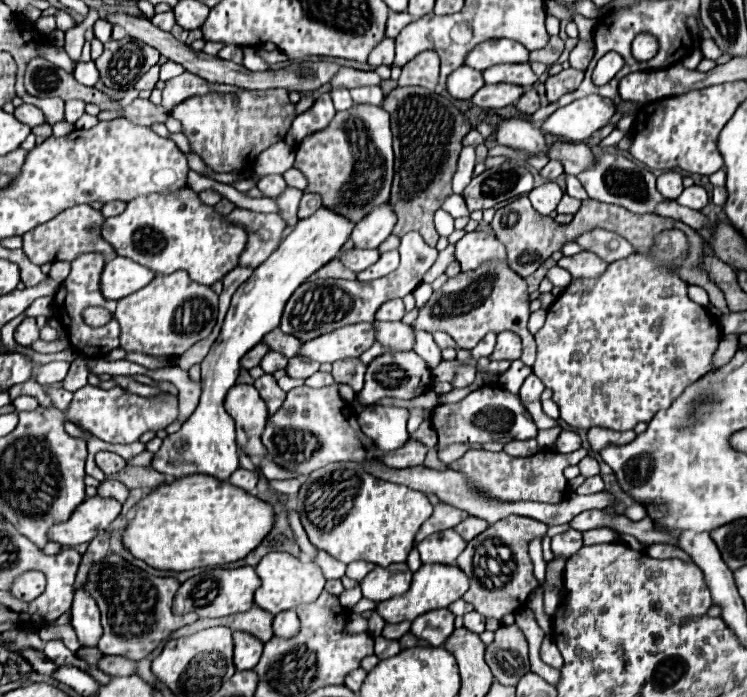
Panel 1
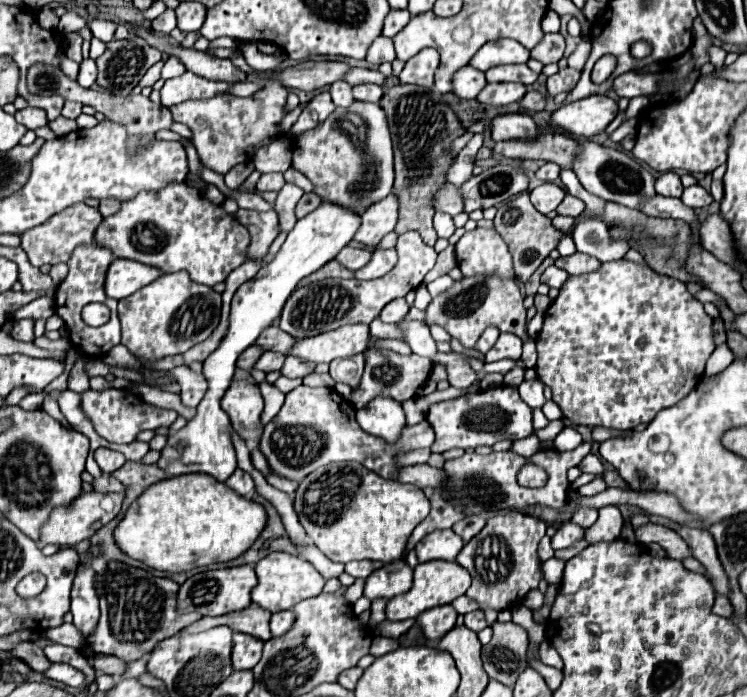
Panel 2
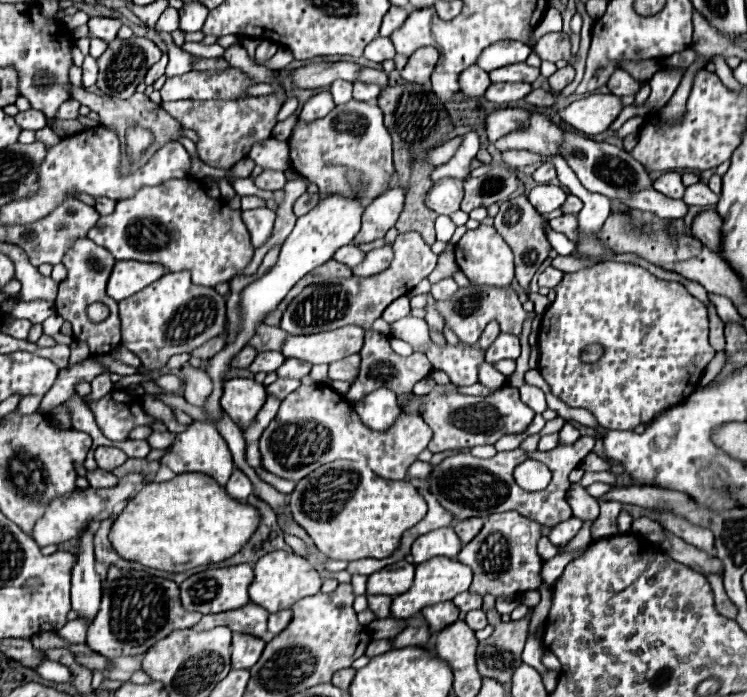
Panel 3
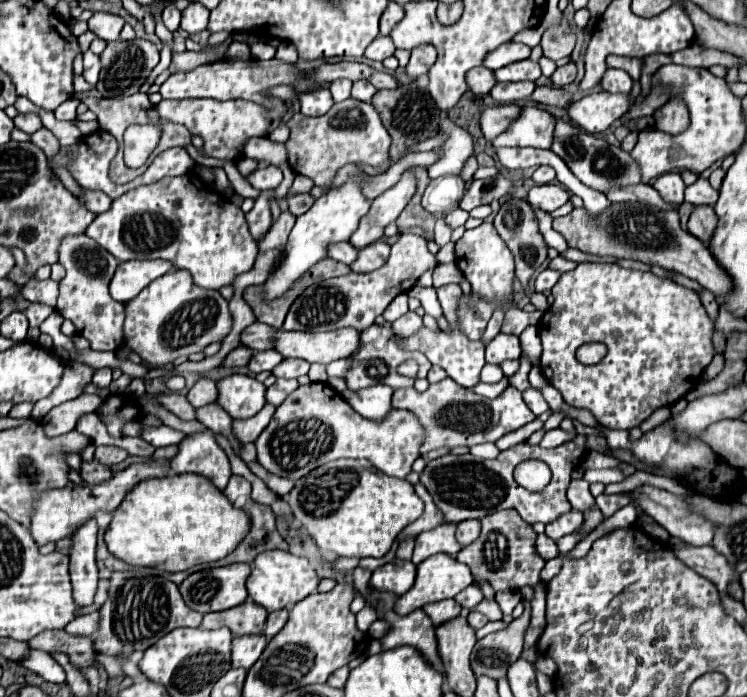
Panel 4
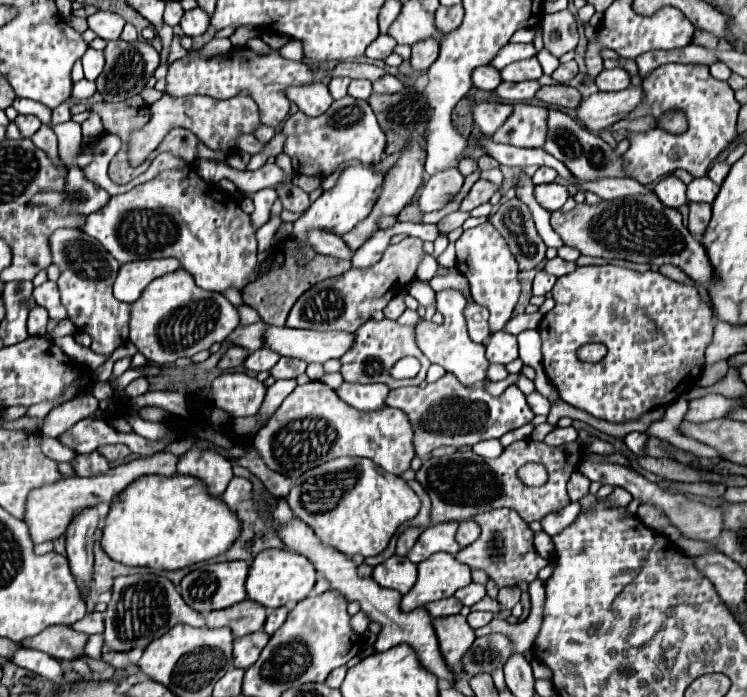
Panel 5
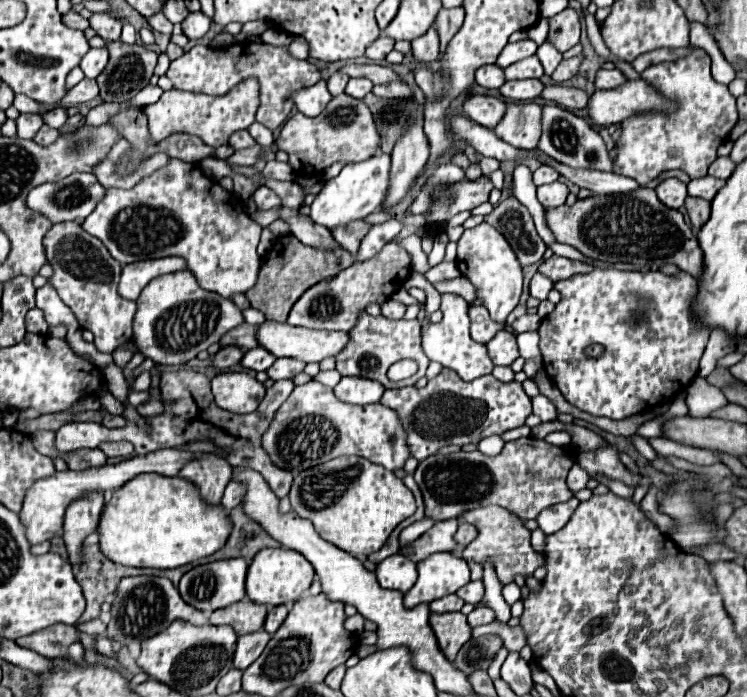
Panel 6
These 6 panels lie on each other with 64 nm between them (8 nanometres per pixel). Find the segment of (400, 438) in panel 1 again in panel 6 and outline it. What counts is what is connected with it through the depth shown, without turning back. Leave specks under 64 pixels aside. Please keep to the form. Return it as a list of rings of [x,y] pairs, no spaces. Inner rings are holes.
[[[342,378],[338,382],[338,386],[334,388],[334,394],[348,404],[354,406],[368,406],[368,404],[378,404],[382,394],[384,394],[384,386],[380,382],[374,380],[364,380],[364,378]]]

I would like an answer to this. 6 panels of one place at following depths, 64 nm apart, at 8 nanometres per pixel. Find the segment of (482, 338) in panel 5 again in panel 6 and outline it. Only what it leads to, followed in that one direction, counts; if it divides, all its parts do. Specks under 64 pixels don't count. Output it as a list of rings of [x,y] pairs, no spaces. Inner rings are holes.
[[[470,306],[468,308],[468,316],[470,316],[470,334],[472,340],[486,344],[488,340],[494,338],[494,334],[498,330],[502,330],[502,326],[494,324],[488,316],[488,310],[484,306]]]

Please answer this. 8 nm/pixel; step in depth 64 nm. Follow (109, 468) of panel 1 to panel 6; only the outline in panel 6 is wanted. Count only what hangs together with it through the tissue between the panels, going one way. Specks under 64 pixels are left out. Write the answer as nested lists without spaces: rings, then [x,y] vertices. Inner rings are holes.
[[[104,442],[98,446],[108,458],[116,458],[116,456],[126,456],[126,454],[132,454],[134,448],[132,444],[128,442]]]

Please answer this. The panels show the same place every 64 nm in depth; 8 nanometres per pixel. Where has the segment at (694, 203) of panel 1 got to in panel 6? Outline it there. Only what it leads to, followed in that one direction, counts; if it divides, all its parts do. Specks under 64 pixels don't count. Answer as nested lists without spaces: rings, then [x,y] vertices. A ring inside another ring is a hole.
[[[704,176],[700,180],[692,180],[688,184],[688,196],[702,198],[702,200],[710,202],[724,184],[726,184],[724,180],[718,180],[718,178],[712,178],[712,176]]]

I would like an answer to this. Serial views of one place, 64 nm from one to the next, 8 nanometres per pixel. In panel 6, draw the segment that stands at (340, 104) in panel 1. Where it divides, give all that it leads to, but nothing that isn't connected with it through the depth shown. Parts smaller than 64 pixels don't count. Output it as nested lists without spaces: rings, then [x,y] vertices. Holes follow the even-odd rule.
[[[340,72],[332,74],[332,76],[328,78],[328,90],[330,90],[330,94],[332,94],[332,96],[344,94],[344,88],[346,88],[348,80],[350,80],[350,78],[348,78],[346,74],[340,74]]]

